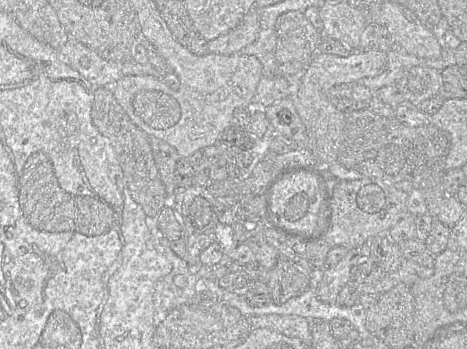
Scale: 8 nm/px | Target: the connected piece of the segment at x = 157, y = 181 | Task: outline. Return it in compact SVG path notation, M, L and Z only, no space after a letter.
M110 87L95 88L91 117L99 132L111 141L131 197L142 206L149 219L156 219L160 211L170 203L170 197L154 161L149 136L130 120Z

